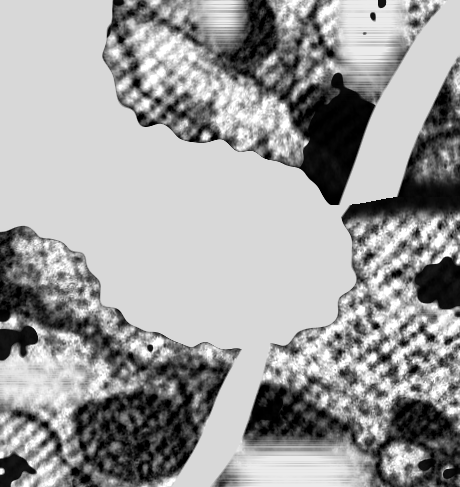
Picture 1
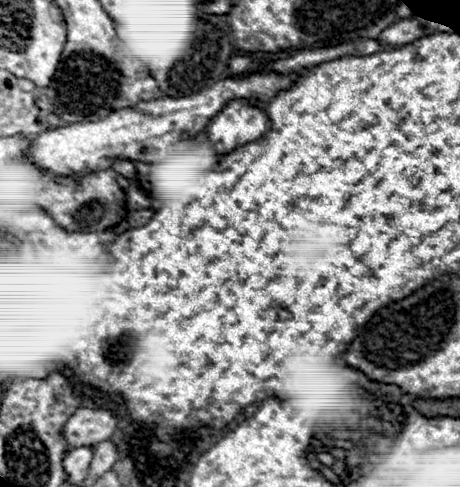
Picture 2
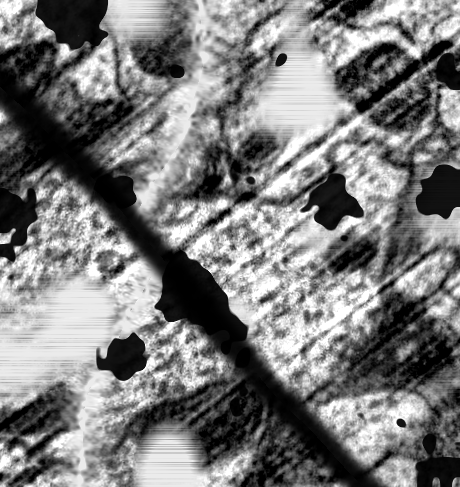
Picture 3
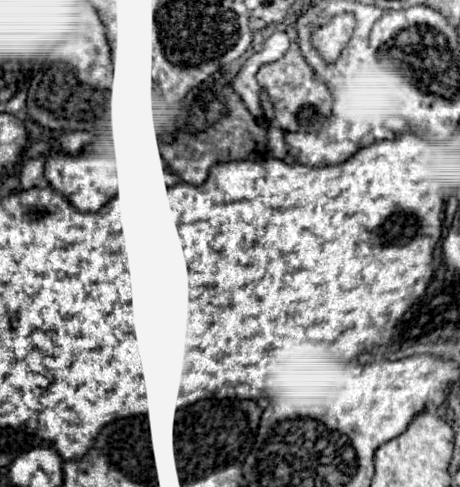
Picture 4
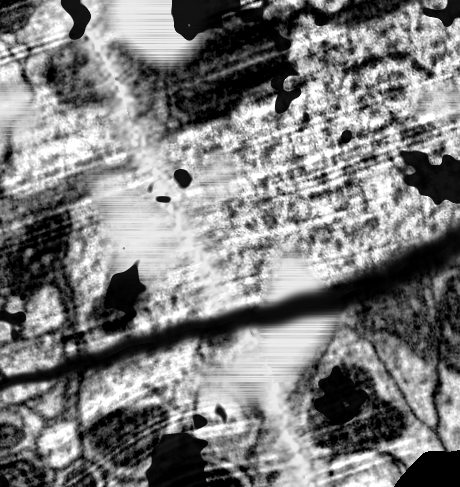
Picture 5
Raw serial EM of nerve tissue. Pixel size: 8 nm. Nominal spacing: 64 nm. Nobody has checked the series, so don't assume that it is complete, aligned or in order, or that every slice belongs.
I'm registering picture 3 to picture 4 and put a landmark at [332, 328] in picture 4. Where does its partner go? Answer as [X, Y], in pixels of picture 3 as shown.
[282, 364]

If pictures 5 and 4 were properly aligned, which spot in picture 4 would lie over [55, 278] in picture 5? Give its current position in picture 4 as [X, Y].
[432, 282]

